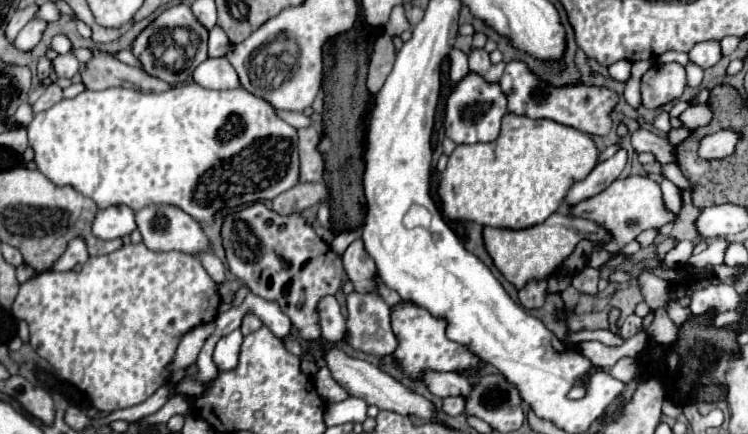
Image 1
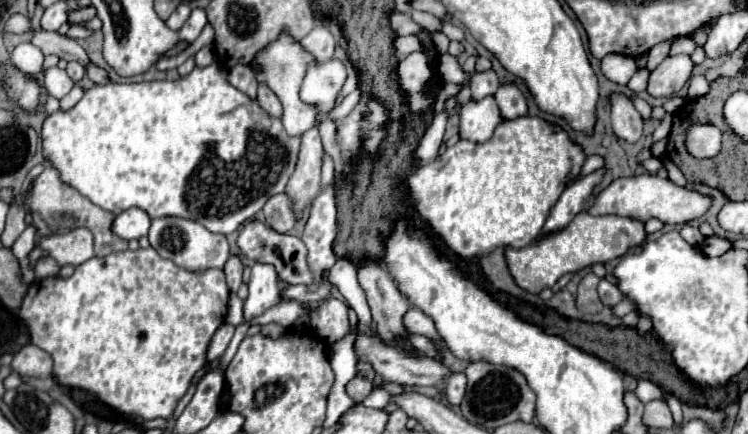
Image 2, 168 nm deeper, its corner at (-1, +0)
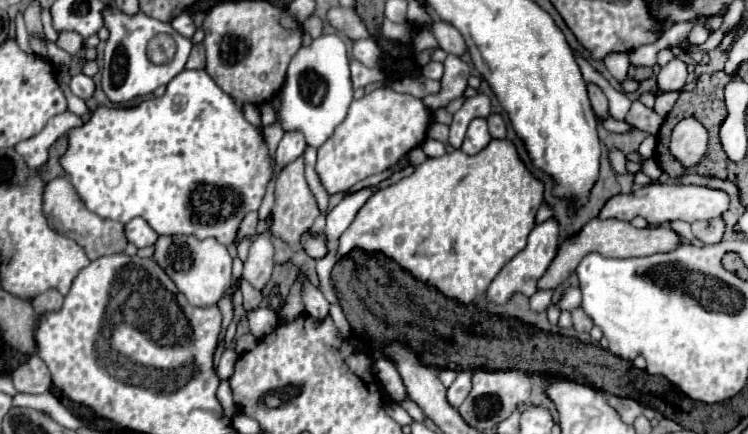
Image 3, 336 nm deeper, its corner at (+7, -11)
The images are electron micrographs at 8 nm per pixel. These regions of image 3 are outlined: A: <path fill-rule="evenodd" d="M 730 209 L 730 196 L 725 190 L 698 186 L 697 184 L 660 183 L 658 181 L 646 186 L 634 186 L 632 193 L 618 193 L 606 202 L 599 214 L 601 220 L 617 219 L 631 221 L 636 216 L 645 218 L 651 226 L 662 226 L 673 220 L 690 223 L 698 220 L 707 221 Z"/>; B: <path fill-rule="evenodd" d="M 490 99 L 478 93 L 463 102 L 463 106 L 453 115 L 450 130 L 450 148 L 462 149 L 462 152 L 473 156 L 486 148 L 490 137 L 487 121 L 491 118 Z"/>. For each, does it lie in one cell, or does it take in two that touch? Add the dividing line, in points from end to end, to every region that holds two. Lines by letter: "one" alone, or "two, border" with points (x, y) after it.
A: one
B: two, border (487, 120), (483, 117), (476, 117), (467, 126), (461, 148)

